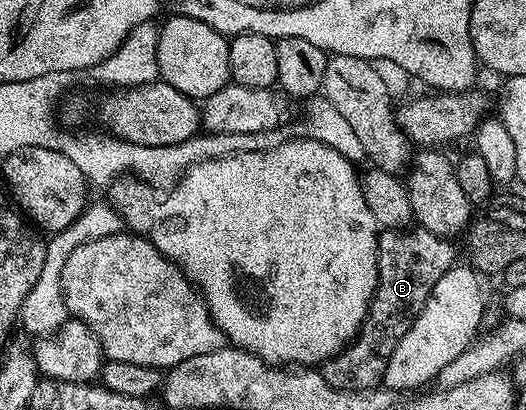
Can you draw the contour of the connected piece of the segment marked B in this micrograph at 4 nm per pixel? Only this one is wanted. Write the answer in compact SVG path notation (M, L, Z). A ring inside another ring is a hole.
M420 226L408 230L385 230L377 237L377 288L369 303L369 313L356 336L333 357L320 365L319 371L331 386L339 390L363 391L382 383L385 362L395 346L411 330L413 320L423 310L435 282L458 263L452 239L431 234Z

